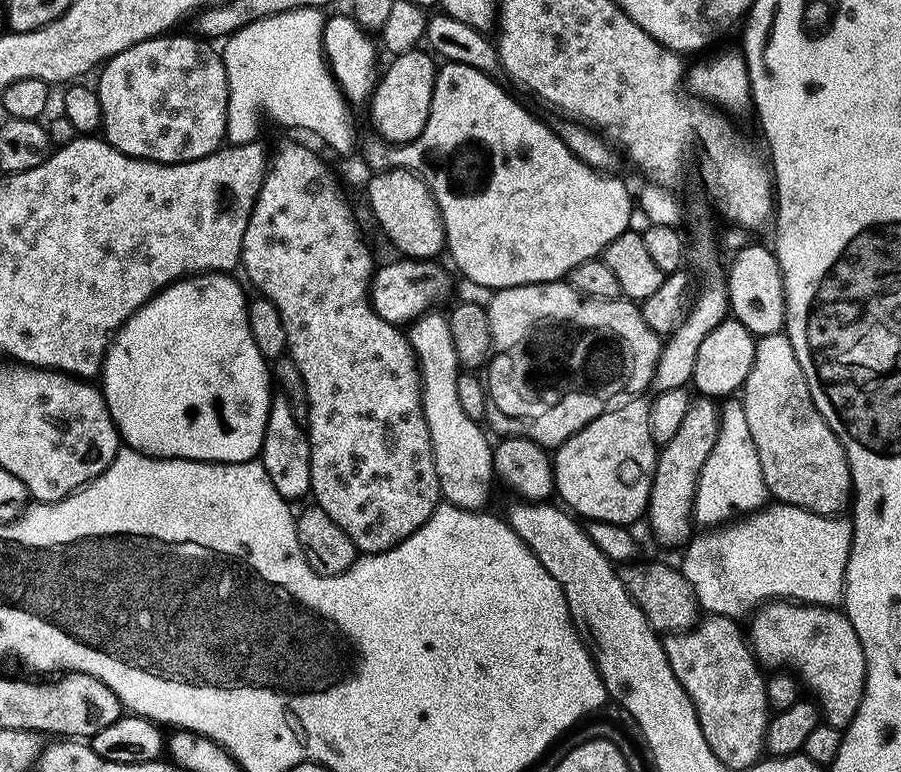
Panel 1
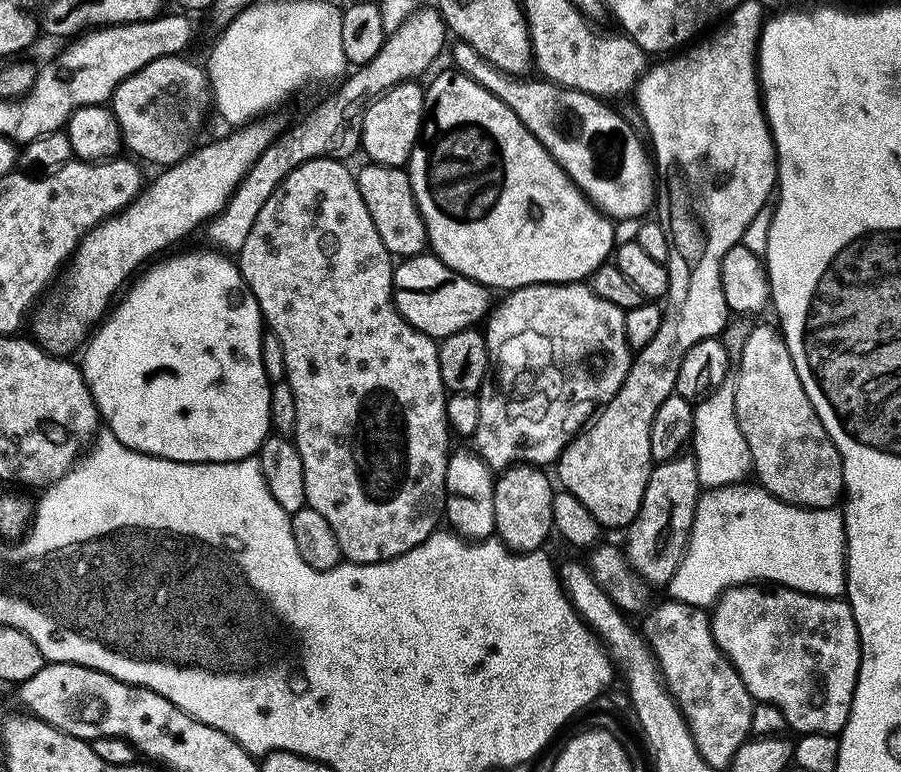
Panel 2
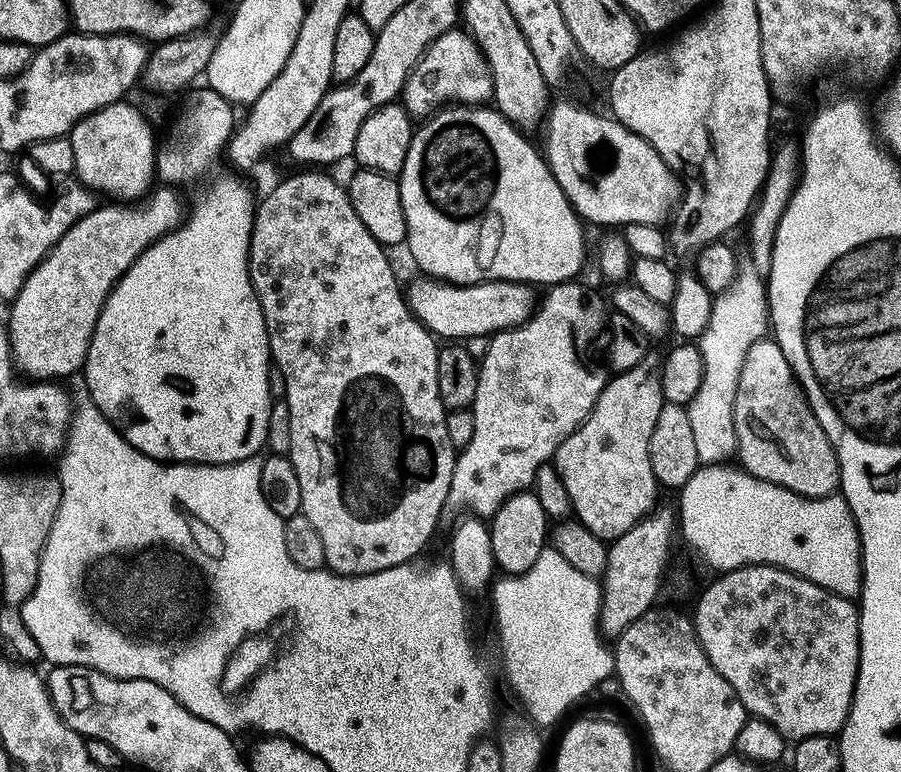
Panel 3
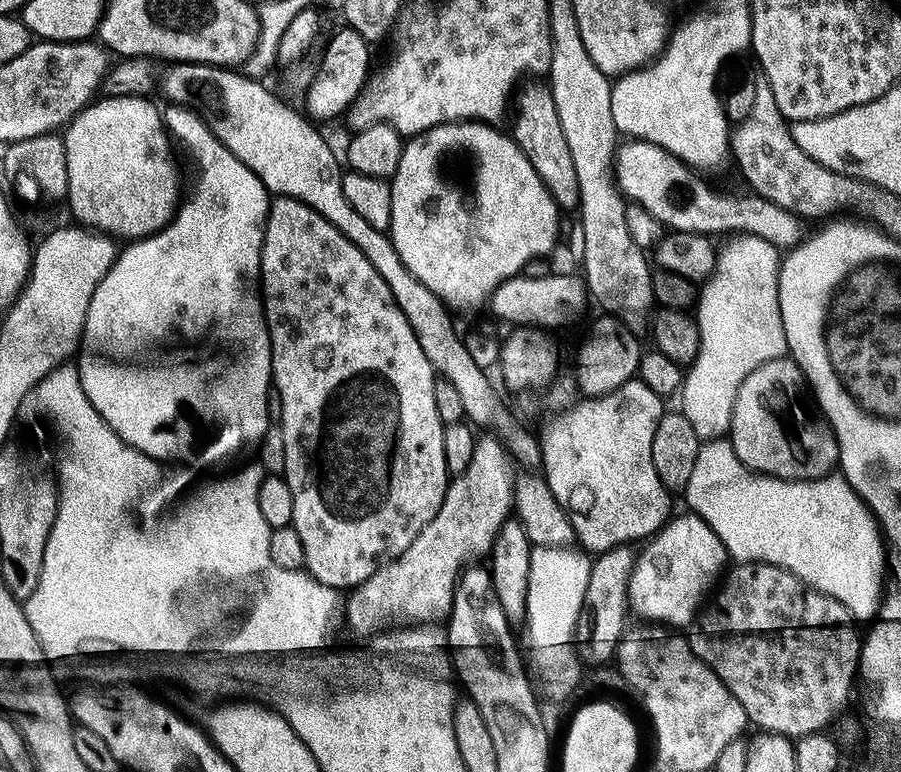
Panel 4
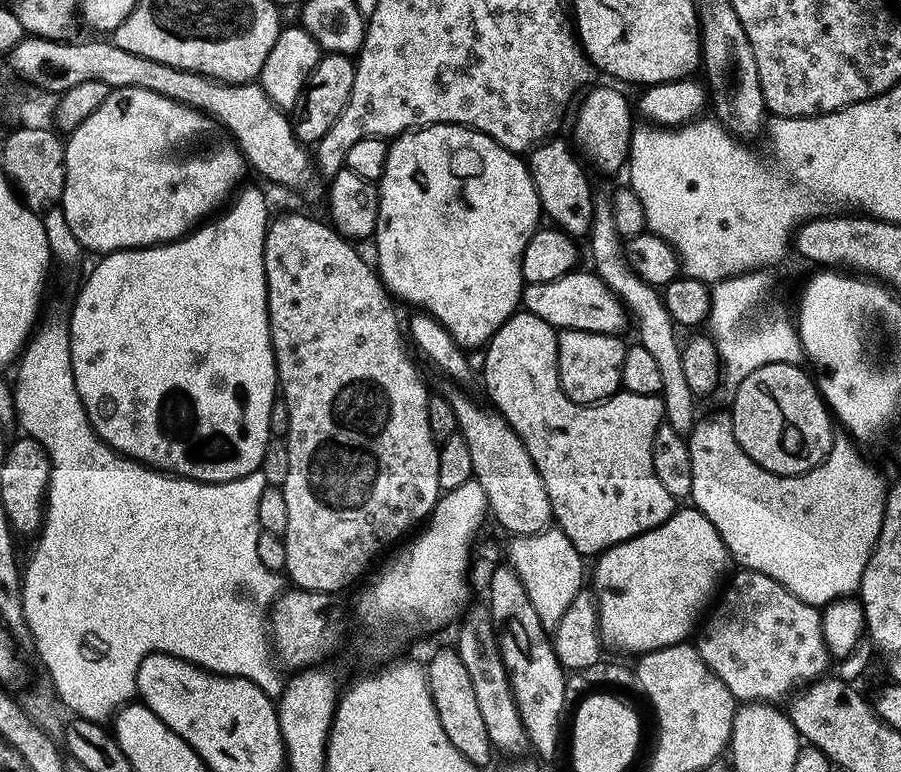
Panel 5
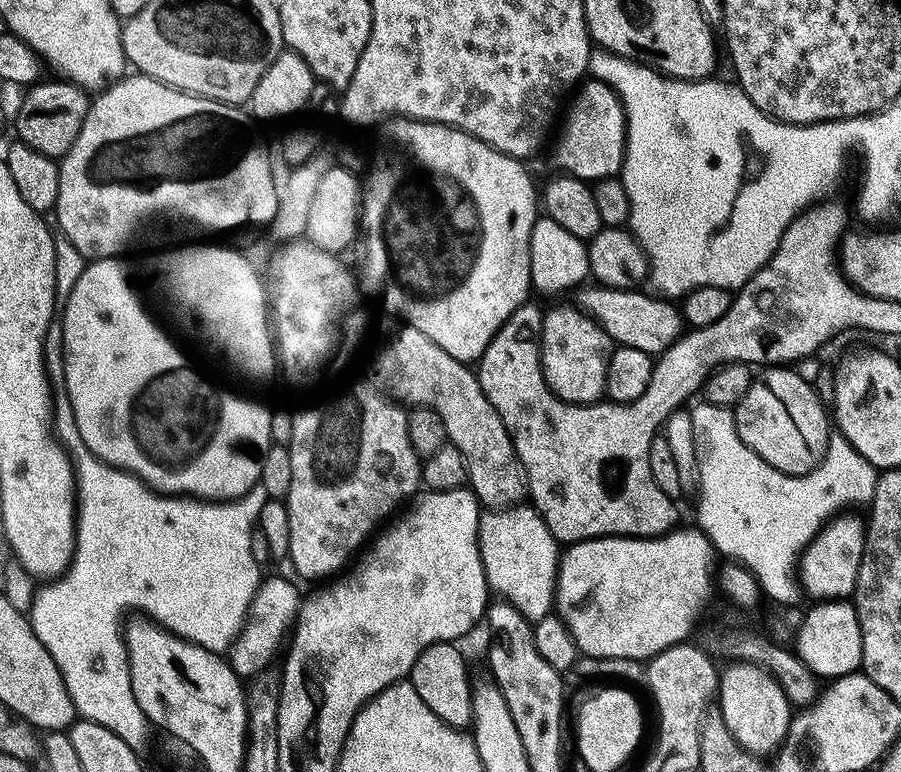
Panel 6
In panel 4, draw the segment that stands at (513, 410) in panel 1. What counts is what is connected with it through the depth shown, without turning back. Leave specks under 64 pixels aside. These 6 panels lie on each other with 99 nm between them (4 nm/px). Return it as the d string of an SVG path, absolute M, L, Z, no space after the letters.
M484 434L474 446L474 458L460 476L452 476L442 506L422 534L402 550L398 558L383 566L366 582L347 593L343 623L356 636L371 638L397 626L439 625L452 609L456 580L479 556L487 557L500 527L513 511L512 492L517 473L503 442Z

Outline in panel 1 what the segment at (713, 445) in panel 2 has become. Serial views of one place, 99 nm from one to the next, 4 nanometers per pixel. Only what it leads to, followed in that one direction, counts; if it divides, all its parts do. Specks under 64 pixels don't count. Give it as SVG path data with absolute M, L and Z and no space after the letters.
M736 402L723 409L720 437L716 440L710 458L706 458L706 466L702 466L700 481L696 484L695 523L723 526L760 511L769 500L770 493L762 478L762 462L758 462L758 454L746 426L744 405Z

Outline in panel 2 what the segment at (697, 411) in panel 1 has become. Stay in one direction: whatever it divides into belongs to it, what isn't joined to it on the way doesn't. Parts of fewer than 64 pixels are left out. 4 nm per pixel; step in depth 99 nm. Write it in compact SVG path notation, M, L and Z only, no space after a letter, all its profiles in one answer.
M681 454L653 467L646 482L646 494L642 494L642 506L626 529L628 561L645 584L667 586L674 578L688 549L701 491L702 477L695 455Z

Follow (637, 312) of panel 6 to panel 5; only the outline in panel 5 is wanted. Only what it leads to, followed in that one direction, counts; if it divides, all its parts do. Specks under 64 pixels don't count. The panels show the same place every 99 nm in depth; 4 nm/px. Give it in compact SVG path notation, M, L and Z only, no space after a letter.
M580 271L567 272L550 282L528 284L522 297L523 311L538 314L542 322L550 322L550 326L557 330L569 328L611 336L623 333L623 328L630 324L630 313L623 301L595 271Z

